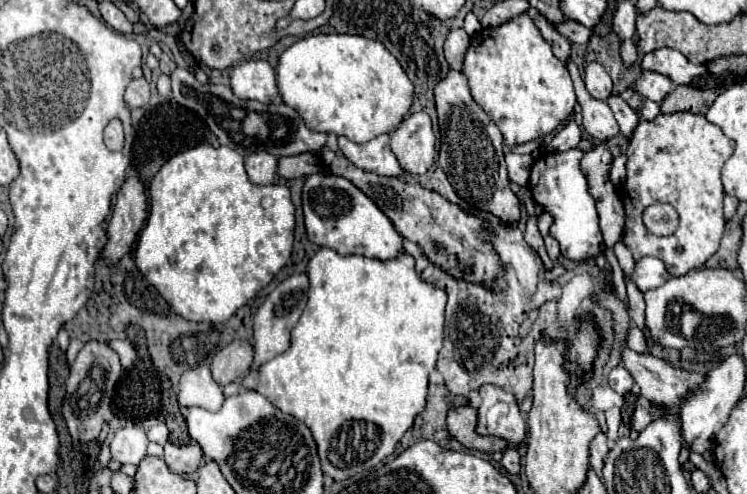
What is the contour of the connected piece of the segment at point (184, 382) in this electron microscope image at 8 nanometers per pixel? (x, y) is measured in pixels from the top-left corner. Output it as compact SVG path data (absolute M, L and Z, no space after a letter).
M208 365L182 373L178 403L180 407L204 407L208 411L218 411L222 407L224 393L222 387L212 379Z

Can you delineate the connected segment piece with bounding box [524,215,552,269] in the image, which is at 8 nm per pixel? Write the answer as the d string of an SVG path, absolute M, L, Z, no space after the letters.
M530 215L530 217L528 217L526 229L524 229L524 239L526 239L526 243L528 243L532 249L536 249L536 253L538 253L540 259L544 261L546 269L552 269L552 261L550 261L550 257L548 257L548 253L546 253L544 239L542 239L542 235L540 235L540 231L538 231L538 217L536 217L536 215Z

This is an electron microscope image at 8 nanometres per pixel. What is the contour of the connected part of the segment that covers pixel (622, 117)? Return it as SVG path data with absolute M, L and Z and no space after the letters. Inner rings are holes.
M612 93L612 95L608 97L608 105L610 105L610 109L614 111L614 117L616 117L618 125L620 125L620 131L630 139L630 137L632 137L632 131L634 131L636 125L638 125L638 115L636 115L636 111L622 99L622 95L616 95L616 93Z

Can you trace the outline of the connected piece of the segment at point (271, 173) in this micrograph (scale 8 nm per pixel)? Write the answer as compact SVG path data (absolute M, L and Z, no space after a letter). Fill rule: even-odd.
M256 151L246 157L246 173L252 183L268 185L276 177L276 157L266 151Z

